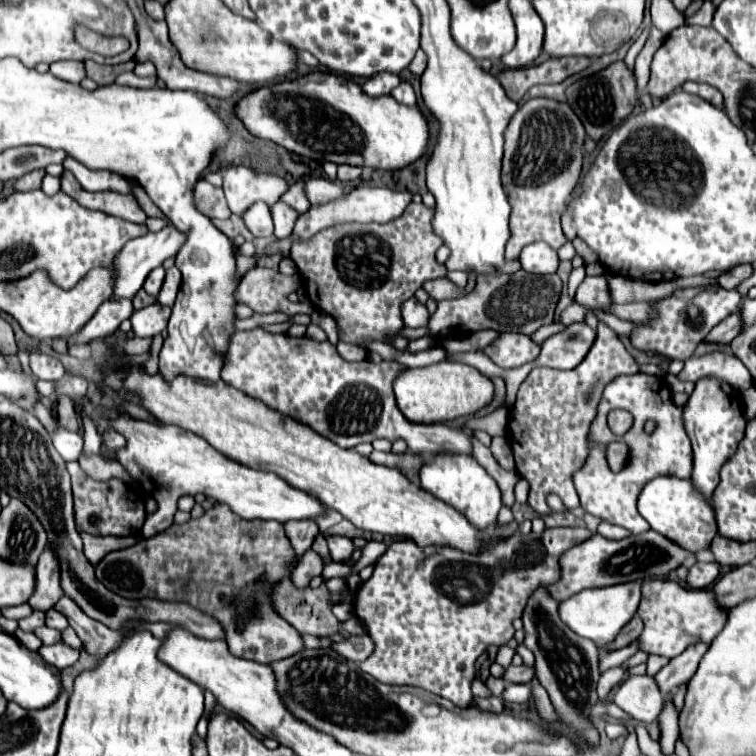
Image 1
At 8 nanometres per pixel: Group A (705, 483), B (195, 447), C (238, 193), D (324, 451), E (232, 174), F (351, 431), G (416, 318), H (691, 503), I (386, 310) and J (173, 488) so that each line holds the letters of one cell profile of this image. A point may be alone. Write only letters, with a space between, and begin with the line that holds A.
A
B J
C E
D
F
G
H
I

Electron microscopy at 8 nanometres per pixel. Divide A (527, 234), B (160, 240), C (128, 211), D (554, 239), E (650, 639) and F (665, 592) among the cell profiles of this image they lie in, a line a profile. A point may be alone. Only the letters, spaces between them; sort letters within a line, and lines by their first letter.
A D
B
C
E F

